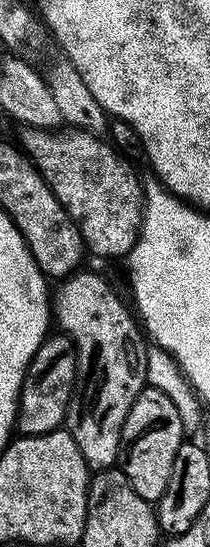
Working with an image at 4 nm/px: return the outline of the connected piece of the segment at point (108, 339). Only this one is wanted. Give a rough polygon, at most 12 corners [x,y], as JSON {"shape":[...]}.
{"shape":[[80,270],[53,292],[77,357],[65,431],[92,473],[116,467],[148,387],[148,341]]}

